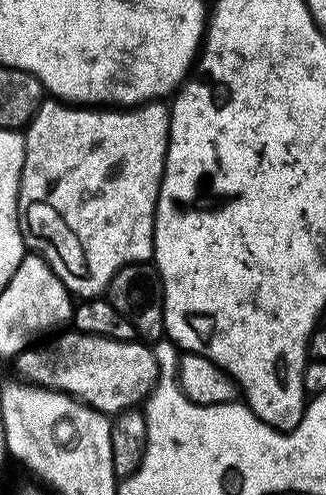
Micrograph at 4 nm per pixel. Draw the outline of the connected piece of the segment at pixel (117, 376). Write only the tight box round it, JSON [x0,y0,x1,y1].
[16,330,157,414]

